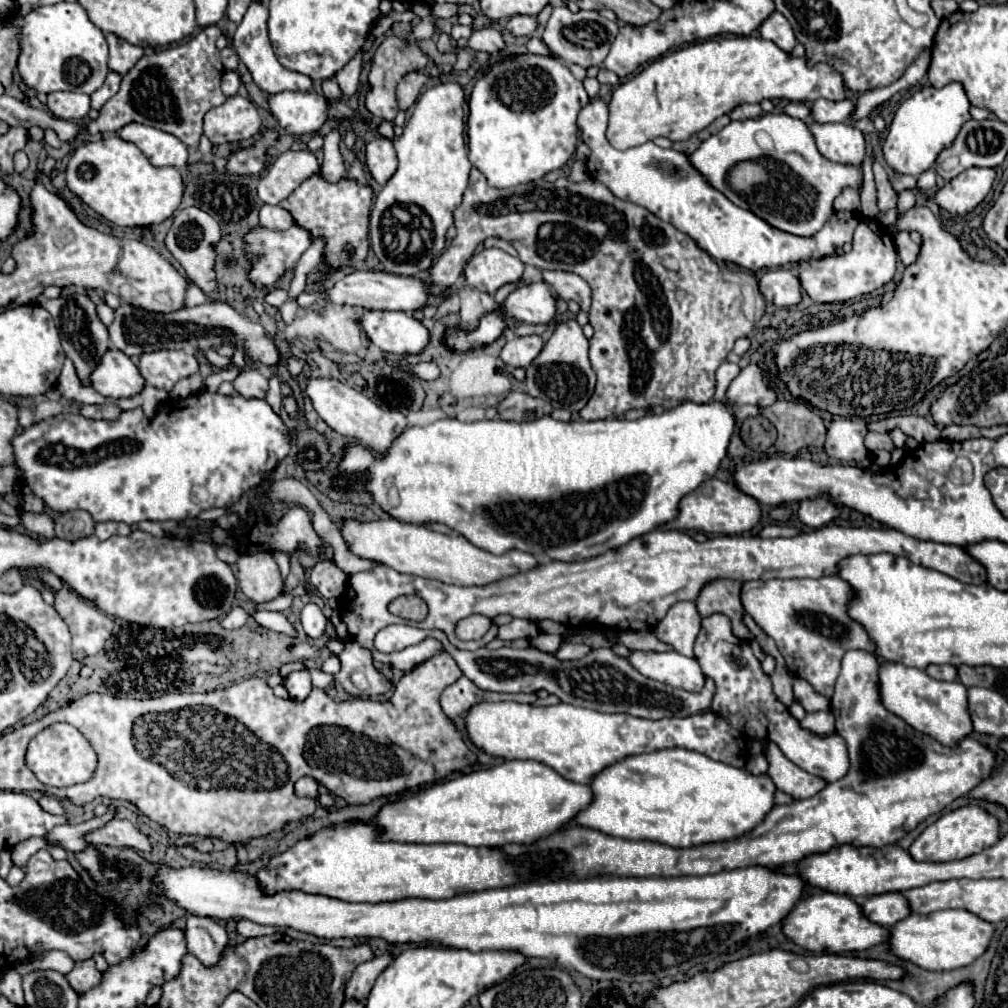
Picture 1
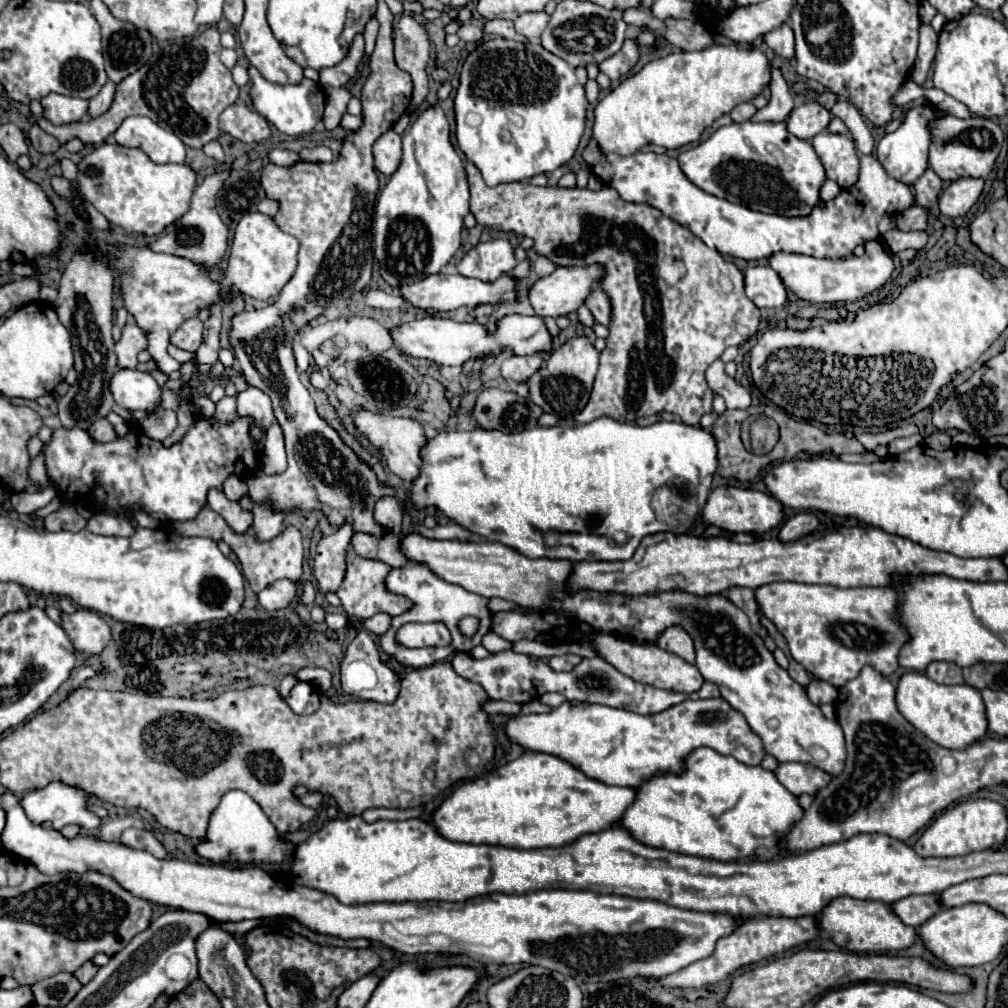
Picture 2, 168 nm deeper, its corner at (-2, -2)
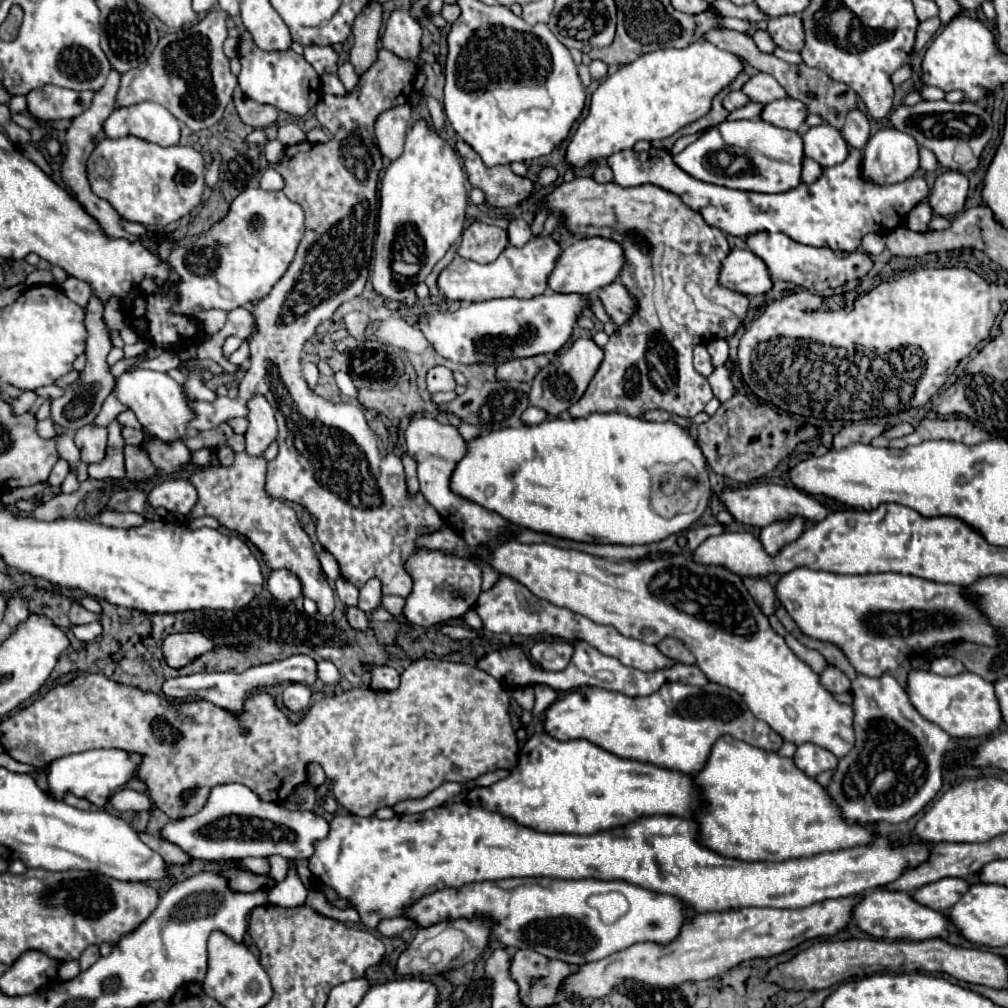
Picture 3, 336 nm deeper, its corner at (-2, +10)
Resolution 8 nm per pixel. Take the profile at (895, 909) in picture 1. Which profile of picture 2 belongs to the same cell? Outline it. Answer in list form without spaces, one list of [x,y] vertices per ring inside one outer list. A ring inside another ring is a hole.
[[[907,896],[905,900],[897,900],[893,912],[909,926],[917,928],[927,922],[931,916],[941,912],[945,906],[937,900],[937,896]]]

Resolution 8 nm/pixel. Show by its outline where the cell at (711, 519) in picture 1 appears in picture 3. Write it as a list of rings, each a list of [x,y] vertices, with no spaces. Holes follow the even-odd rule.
[[[753,484],[745,488],[735,488],[735,490],[723,488],[721,502],[737,522],[745,526],[759,526],[759,528],[769,526],[771,522],[777,522],[777,520],[787,520],[791,516],[803,516],[805,520],[811,520],[811,522],[819,522],[827,516],[827,508],[821,506],[815,498],[799,492],[793,486],[779,486],[779,484]]]

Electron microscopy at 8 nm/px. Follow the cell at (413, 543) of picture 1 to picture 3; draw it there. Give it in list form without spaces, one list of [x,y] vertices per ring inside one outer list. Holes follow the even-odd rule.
[[[505,540],[505,542],[501,542],[497,548],[487,548],[487,546],[479,544],[479,546],[475,546],[473,556],[475,556],[477,560],[483,560],[485,564],[489,564],[489,566],[491,566],[495,572],[499,572],[501,576],[511,576],[513,580],[521,582],[521,584],[527,586],[537,598],[543,598],[543,600],[547,600],[547,602],[551,602],[551,604],[555,604],[555,606],[569,608],[569,610],[573,610],[573,612],[577,612],[577,614],[581,614],[581,616],[591,618],[591,620],[597,622],[597,624],[615,626],[623,636],[637,638],[637,640],[641,640],[641,642],[645,642],[645,644],[657,644],[657,642],[663,640],[665,636],[677,636],[677,638],[679,638],[679,640],[695,654],[697,666],[701,668],[701,672],[705,672],[705,676],[709,676],[711,682],[721,684],[721,686],[727,686],[727,688],[733,688],[733,690],[745,700],[745,704],[749,706],[749,710],[751,710],[759,720],[767,722],[767,724],[769,724],[769,726],[771,726],[785,742],[791,742],[791,744],[795,744],[795,746],[805,744],[805,742],[813,742],[813,744],[817,744],[817,746],[821,746],[821,748],[833,752],[837,758],[843,758],[843,756],[849,752],[849,748],[853,748],[853,710],[851,710],[851,706],[835,702],[833,696],[831,696],[825,688],[821,688],[819,676],[817,676],[815,672],[811,672],[811,668],[809,668],[805,662],[801,662],[801,660],[789,650],[789,646],[785,644],[785,640],[783,640],[779,634],[773,632],[773,628],[771,628],[769,622],[767,622],[767,616],[759,610],[759,606],[755,604],[755,600],[749,596],[749,592],[745,590],[741,578],[739,578],[737,574],[729,572],[727,568],[721,568],[721,566],[703,566],[703,564],[693,562],[691,556],[683,556],[683,554],[673,554],[673,556],[667,558],[667,560],[647,560],[647,558],[645,558],[645,560],[635,560],[635,562],[633,562],[633,560],[631,560],[631,562],[609,562],[609,560],[605,560],[605,558],[595,558],[595,556],[589,556],[589,554],[585,554],[585,552],[577,552],[577,550],[569,550],[569,548],[559,548],[559,546],[545,544],[545,542],[541,542],[541,544],[521,544],[521,542],[517,542],[517,540]]]

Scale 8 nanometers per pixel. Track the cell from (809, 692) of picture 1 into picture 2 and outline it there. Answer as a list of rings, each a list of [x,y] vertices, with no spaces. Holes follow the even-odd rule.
[[[815,680],[807,686],[807,694],[813,704],[827,704],[837,698],[837,688],[825,680]]]

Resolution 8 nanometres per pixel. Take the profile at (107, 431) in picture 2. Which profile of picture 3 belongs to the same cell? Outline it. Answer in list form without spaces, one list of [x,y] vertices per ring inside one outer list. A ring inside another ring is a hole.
[[[87,424],[75,432],[75,444],[81,450],[81,460],[101,462],[105,456],[105,444],[107,444],[107,428],[97,424]]]

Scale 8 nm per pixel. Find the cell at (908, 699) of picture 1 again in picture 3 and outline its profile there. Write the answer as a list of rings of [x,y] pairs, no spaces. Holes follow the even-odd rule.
[[[911,670],[907,676],[907,694],[911,704],[923,718],[937,724],[953,738],[987,736],[995,732],[1001,724],[1001,712],[993,692],[993,684],[985,682],[973,672],[961,672],[957,676],[939,676],[927,670]]]

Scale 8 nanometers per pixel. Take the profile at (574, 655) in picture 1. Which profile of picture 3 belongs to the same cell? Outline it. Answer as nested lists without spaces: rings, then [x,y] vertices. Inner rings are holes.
[[[555,640],[555,642],[537,642],[531,648],[531,658],[537,666],[545,670],[563,670],[573,656],[573,644]]]

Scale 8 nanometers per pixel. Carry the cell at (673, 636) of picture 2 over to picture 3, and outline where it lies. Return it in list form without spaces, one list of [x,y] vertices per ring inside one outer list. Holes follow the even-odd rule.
[[[671,636],[663,638],[663,640],[657,644],[657,648],[659,648],[665,656],[675,658],[675,660],[681,662],[681,664],[695,664],[693,652],[691,652],[681,640],[677,640],[677,638],[671,638]]]

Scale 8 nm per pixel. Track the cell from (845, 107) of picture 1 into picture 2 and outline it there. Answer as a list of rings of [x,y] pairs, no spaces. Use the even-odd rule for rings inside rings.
[[[805,102],[801,106],[795,106],[793,112],[787,116],[785,124],[789,132],[801,140],[811,140],[815,134],[823,132],[831,120],[831,114],[821,108],[819,104]]]

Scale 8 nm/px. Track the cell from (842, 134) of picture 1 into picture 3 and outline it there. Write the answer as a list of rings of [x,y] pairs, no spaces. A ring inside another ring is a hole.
[[[831,124],[809,128],[807,134],[803,134],[803,142],[805,142],[805,156],[817,160],[823,168],[843,164],[849,154],[845,138]]]

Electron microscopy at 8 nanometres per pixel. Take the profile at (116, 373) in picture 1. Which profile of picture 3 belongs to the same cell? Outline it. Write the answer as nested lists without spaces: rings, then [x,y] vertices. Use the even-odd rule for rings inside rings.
[[[143,368],[127,370],[117,378],[115,396],[125,406],[129,406],[135,412],[135,416],[139,418],[139,422],[143,424],[145,442],[149,438],[161,438],[163,442],[173,442],[177,438],[185,438],[187,420],[193,418],[193,412],[187,406],[189,402],[183,394],[183,388],[169,374],[143,370]]]

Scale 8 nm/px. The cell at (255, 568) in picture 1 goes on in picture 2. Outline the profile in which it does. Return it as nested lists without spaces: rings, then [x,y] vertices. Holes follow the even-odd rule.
[[[277,580],[259,592],[259,604],[265,610],[281,610],[291,604],[297,594],[297,586],[289,580]]]

